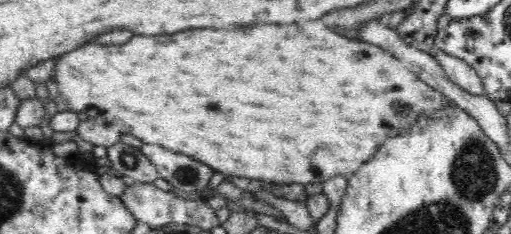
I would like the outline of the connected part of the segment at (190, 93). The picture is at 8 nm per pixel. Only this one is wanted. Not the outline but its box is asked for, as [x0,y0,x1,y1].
[53,20,440,184]

